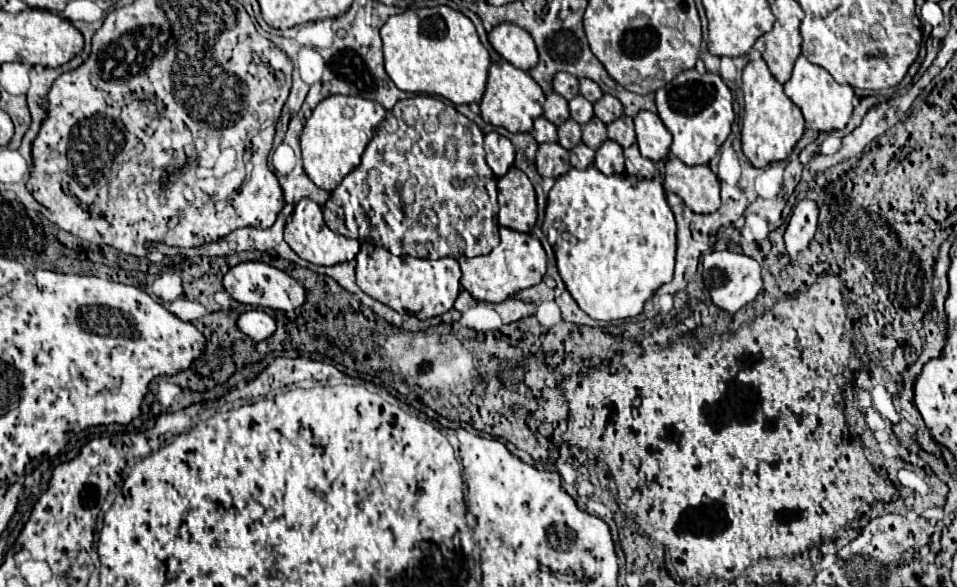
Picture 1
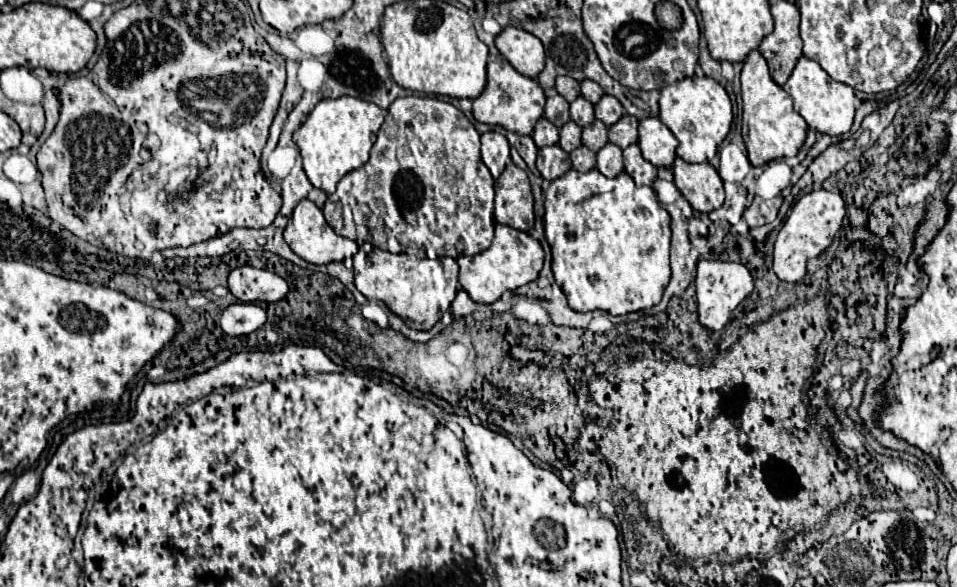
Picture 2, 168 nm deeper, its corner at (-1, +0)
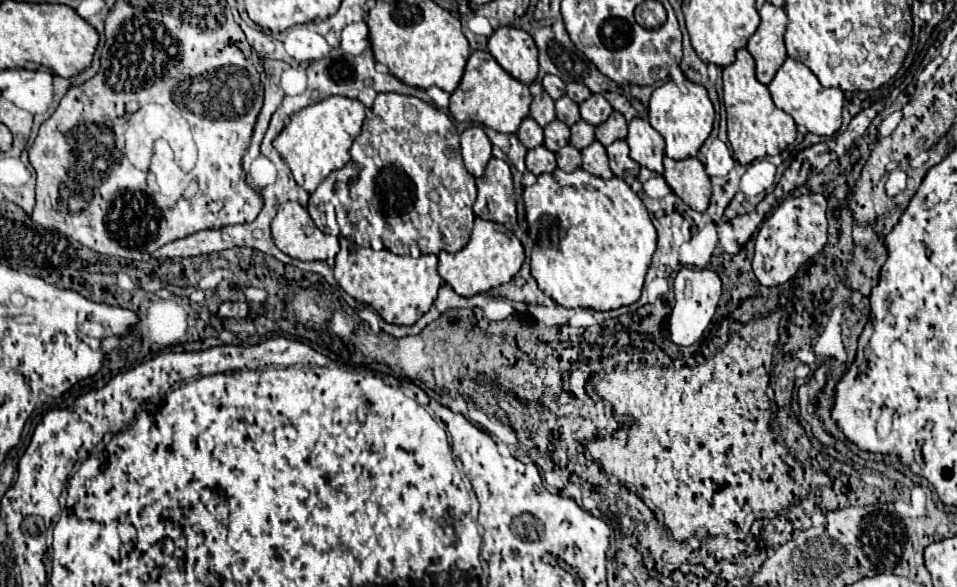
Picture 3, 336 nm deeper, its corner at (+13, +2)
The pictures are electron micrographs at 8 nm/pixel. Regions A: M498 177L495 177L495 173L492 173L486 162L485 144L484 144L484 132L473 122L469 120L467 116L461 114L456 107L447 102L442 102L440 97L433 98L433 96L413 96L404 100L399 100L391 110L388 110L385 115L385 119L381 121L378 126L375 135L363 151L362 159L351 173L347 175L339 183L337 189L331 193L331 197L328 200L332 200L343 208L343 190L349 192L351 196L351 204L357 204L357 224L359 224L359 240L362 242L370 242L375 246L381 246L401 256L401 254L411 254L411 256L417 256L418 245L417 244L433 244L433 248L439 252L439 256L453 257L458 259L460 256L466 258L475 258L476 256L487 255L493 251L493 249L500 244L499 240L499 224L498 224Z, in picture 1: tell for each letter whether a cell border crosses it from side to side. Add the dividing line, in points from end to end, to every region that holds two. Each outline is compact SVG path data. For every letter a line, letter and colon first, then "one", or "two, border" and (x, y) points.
A: one

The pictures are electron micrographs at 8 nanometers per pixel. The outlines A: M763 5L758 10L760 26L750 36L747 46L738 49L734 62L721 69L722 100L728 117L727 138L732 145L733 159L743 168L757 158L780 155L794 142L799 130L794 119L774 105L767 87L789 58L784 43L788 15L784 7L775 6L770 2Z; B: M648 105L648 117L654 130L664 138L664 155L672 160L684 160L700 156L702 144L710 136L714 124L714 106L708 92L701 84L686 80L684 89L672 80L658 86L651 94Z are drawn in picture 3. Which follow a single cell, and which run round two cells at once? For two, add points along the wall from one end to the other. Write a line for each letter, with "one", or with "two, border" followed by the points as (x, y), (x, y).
A: two, border (745, 47), (754, 60), (755, 76), (766, 85)
B: one

